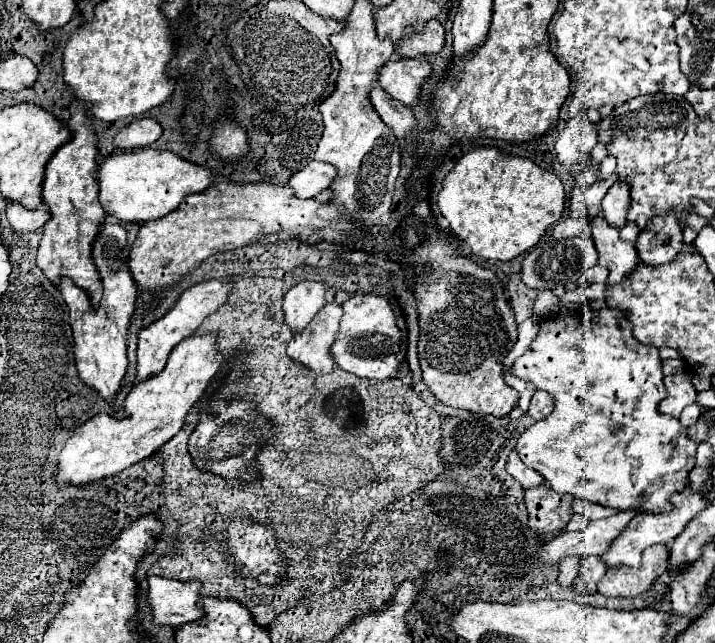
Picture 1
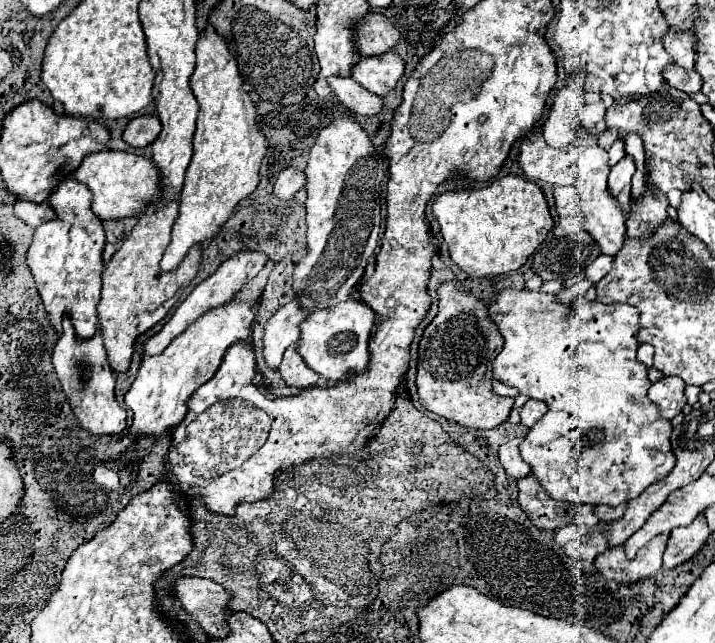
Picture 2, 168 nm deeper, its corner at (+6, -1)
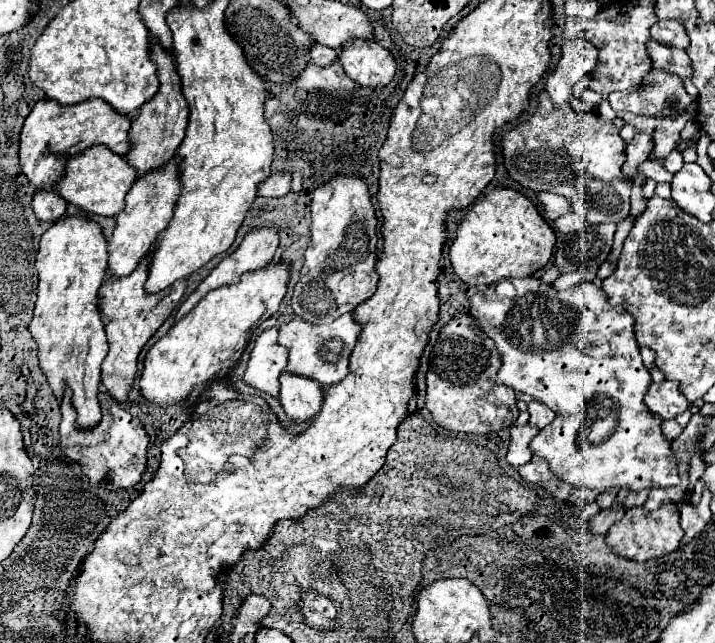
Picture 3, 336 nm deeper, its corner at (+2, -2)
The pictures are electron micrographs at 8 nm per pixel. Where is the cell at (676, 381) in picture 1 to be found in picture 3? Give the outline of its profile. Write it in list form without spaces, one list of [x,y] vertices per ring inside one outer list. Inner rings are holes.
[[[666,379],[660,383],[652,383],[644,401],[650,411],[658,413],[662,419],[674,419],[678,413],[690,409],[690,401],[682,395],[680,385]]]

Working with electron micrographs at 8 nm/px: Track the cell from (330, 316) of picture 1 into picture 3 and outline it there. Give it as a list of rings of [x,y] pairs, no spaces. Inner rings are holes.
[[[282,373],[280,375],[280,401],[286,413],[294,423],[314,417],[322,405],[322,387],[318,381],[296,375]]]

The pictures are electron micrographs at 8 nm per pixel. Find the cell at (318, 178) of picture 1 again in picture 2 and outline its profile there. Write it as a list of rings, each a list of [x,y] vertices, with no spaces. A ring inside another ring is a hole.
[[[286,168],[278,174],[278,180],[274,184],[274,194],[282,200],[292,200],[294,194],[306,184],[306,178],[302,172],[294,168]]]

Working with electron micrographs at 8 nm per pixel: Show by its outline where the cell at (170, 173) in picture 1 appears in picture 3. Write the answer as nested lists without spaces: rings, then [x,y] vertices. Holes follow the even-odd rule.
[[[96,145],[92,149],[82,151],[80,155],[72,157],[66,163],[64,179],[62,179],[62,183],[56,185],[56,189],[62,199],[66,199],[68,203],[74,203],[82,211],[116,217],[124,209],[124,197],[136,179],[138,179],[136,169],[130,167],[124,157],[112,153],[104,145]]]

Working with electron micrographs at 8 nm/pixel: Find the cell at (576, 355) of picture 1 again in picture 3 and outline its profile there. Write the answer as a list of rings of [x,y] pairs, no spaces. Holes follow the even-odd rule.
[[[534,277],[508,279],[508,281],[516,289],[514,297],[498,297],[494,293],[494,287],[488,287],[486,291],[480,291],[470,299],[470,315],[474,315],[480,329],[494,339],[496,349],[500,351],[502,367],[498,371],[496,383],[506,385],[506,387],[510,387],[514,391],[522,391],[526,395],[532,395],[536,401],[548,405],[556,413],[554,423],[540,429],[540,433],[530,441],[530,449],[532,449],[534,457],[544,459],[550,465],[550,471],[558,479],[562,479],[564,483],[568,483],[572,487],[578,487],[578,489],[592,489],[592,491],[598,491],[598,493],[604,493],[604,491],[610,491],[610,489],[644,491],[644,489],[654,489],[654,487],[678,485],[680,477],[678,477],[678,463],[676,463],[676,453],[672,449],[672,441],[668,441],[666,435],[662,433],[662,417],[654,415],[644,403],[644,395],[650,389],[652,377],[650,377],[648,369],[642,363],[640,347],[638,347],[638,343],[634,339],[634,317],[626,309],[610,305],[608,299],[606,299],[606,293],[600,287],[596,287],[594,283],[588,283],[588,281],[582,281],[580,285],[576,285],[572,289],[566,289],[566,291],[556,291],[552,285],[544,285],[540,279],[534,279]]]

